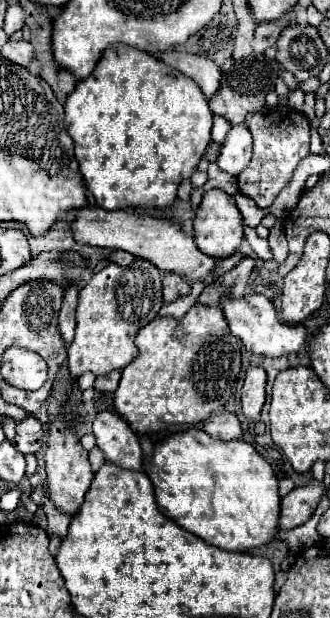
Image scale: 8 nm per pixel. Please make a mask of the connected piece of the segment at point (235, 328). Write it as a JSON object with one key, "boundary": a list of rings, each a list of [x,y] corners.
{"boundary":[[[248,294],[242,298],[222,298],[220,306],[224,310],[224,316],[228,320],[230,332],[242,340],[242,344],[252,352],[268,358],[278,358],[282,354],[292,354],[298,352],[306,340],[308,340],[308,330],[304,326],[286,326],[278,320],[274,304],[262,296],[262,294]]]}

